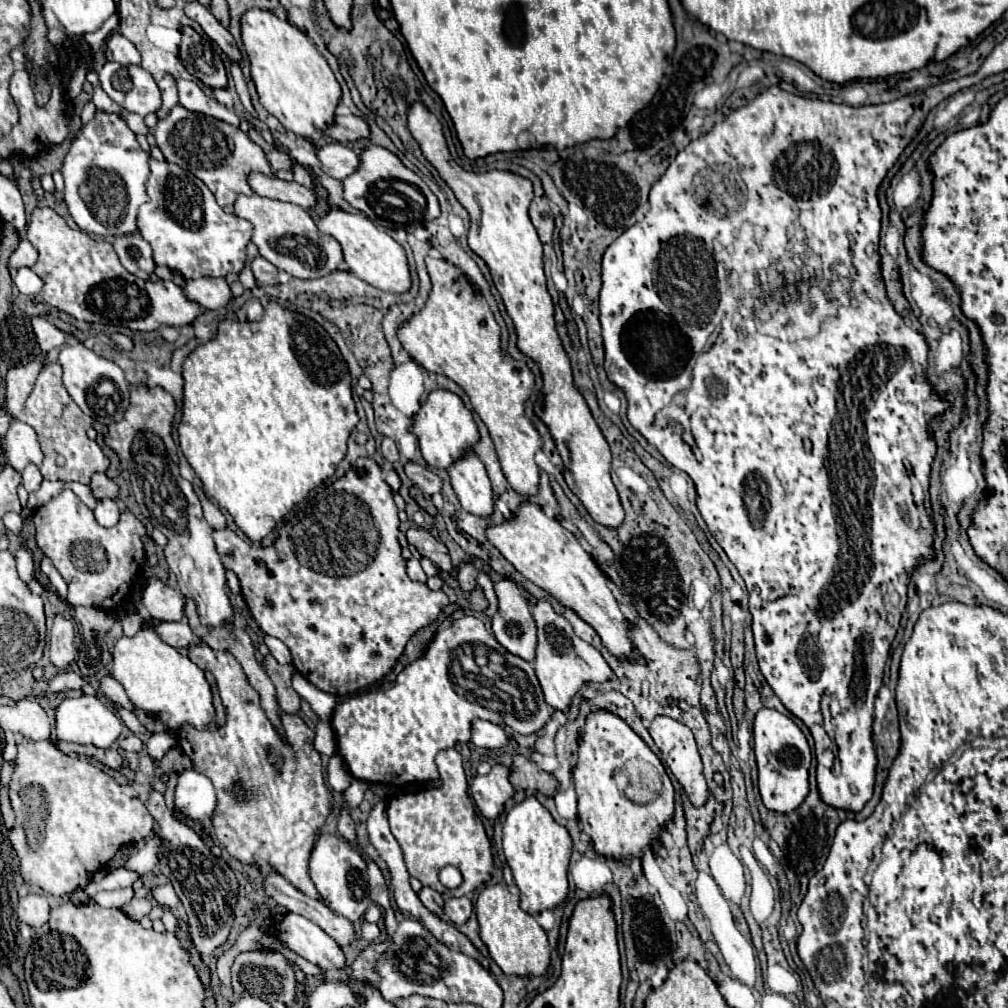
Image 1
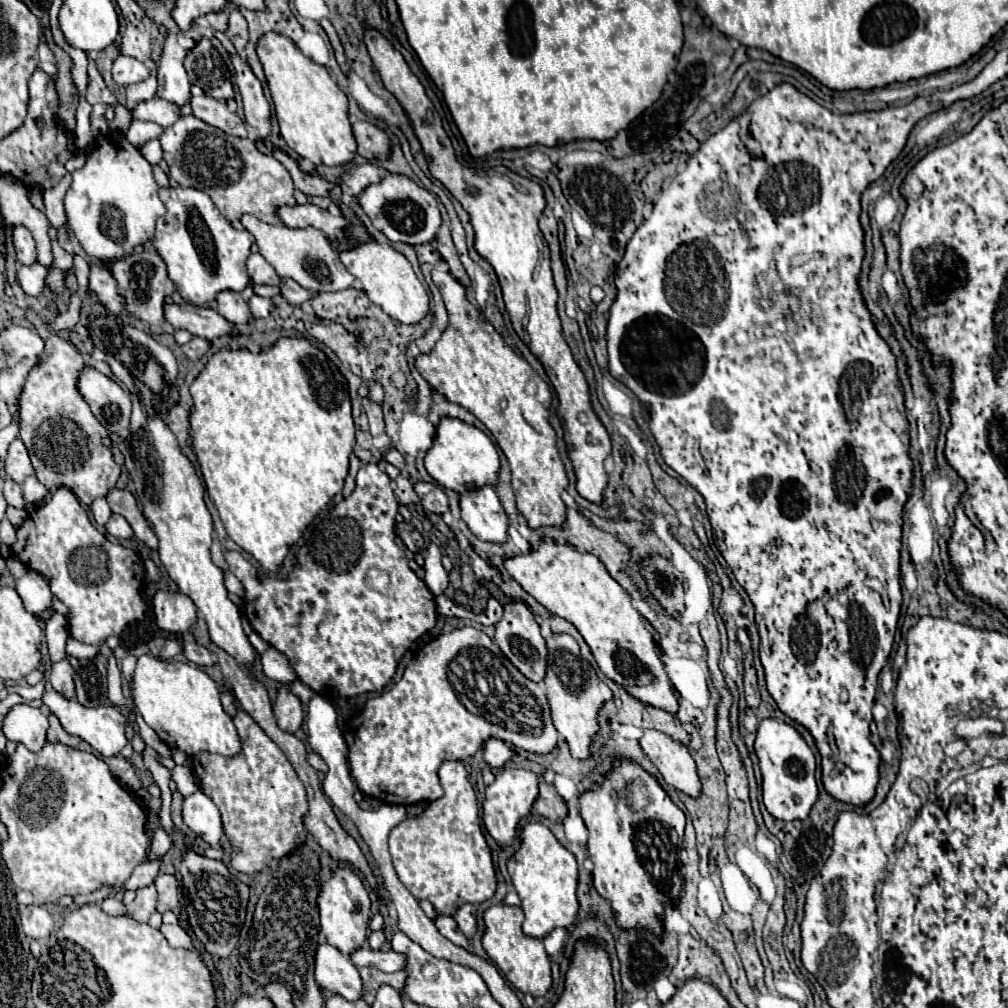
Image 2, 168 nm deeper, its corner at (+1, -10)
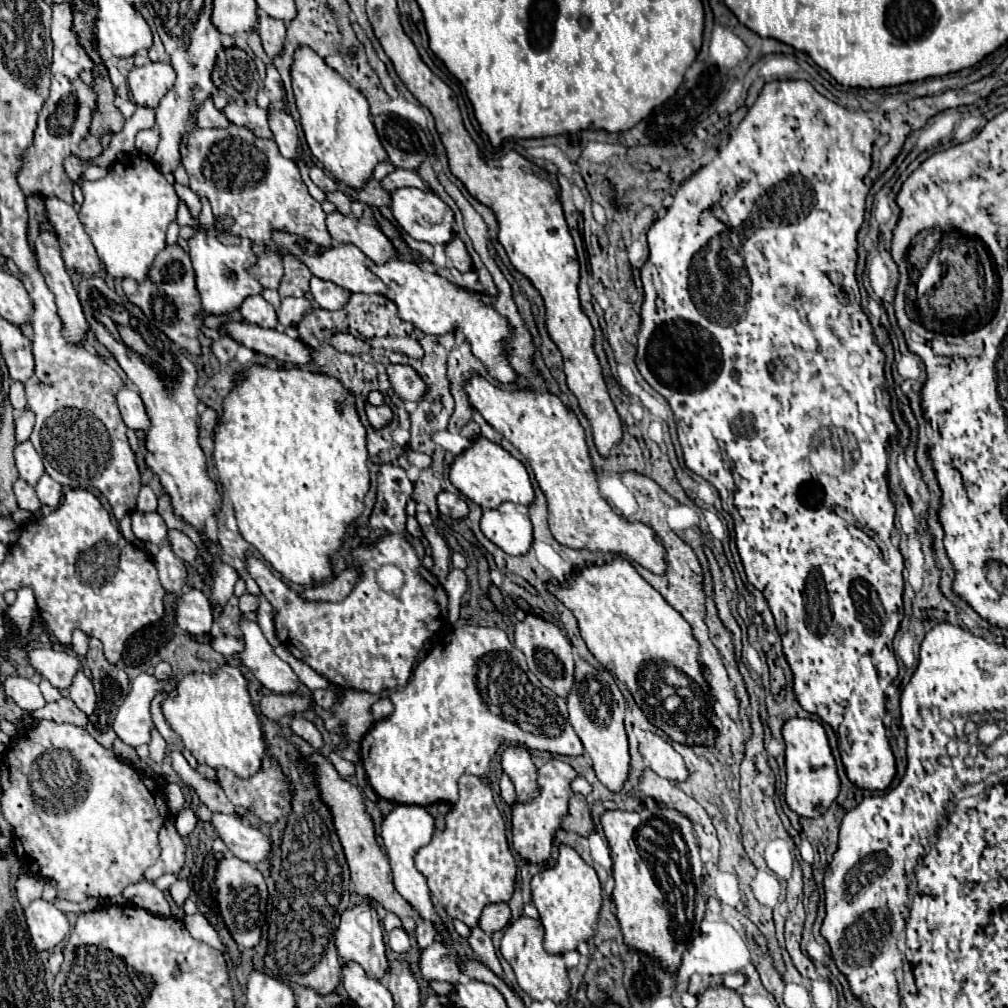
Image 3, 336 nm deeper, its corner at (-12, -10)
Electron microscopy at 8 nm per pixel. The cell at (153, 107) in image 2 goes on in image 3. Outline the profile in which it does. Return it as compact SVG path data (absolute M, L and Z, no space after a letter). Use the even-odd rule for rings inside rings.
M206 100L200 110L196 110L196 126L198 128L228 128L230 120L218 110L212 100Z

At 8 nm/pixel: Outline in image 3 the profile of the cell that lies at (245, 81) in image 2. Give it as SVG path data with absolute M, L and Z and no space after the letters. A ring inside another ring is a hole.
M270 112L270 128L272 128L274 140L276 140L282 156L292 162L298 162L300 160L298 128L296 128L296 122L292 120L292 116L288 116L286 112Z

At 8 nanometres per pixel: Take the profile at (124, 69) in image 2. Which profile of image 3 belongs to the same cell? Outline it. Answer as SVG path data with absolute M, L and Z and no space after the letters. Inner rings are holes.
M152 62L140 68L132 68L128 76L128 86L134 102L144 108L156 108L164 94L174 86L176 74L170 64Z

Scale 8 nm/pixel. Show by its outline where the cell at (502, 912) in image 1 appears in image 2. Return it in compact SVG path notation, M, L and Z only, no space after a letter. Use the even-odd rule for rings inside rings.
M495 904L485 910L483 914L485 932L483 932L483 948L489 954L491 962L499 968L501 976L511 982L517 990L531 996L543 996L551 986L551 966L549 954L543 948L539 938L529 938L521 930L523 910L519 906L509 904Z

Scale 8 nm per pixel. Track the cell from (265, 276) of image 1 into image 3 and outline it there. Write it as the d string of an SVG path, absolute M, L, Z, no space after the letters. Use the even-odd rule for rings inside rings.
M312 278L310 280L310 290L318 302L320 308L326 308L326 310L338 310L342 308L348 298L350 298L350 292L340 288L338 284L330 282L330 280L320 280L320 278Z

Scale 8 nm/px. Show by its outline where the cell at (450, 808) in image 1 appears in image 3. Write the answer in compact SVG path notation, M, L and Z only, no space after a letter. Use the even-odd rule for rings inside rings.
M468 774L458 778L458 788L460 800L446 816L446 830L436 832L432 842L416 854L416 866L426 876L434 902L438 902L452 920L462 920L474 928L478 926L484 906L512 898L516 862L490 788L478 776Z

